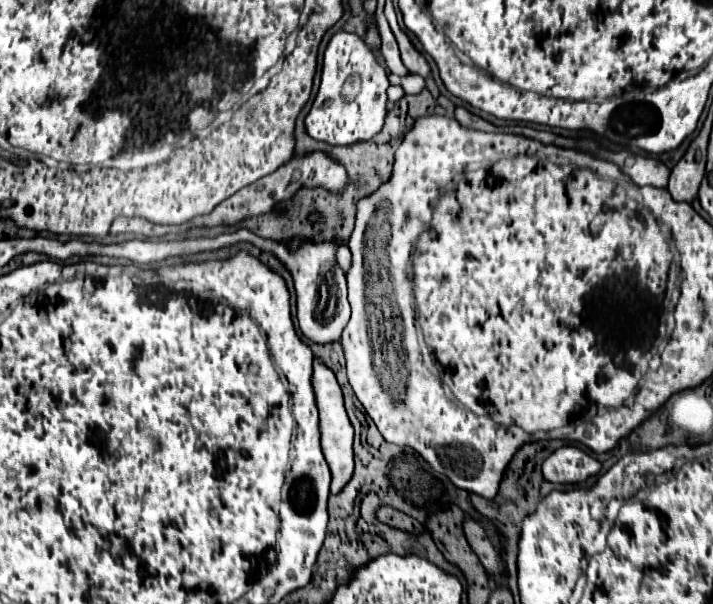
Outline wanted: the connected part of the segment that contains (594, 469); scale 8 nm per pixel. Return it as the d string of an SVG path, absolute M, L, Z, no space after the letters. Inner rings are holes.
M566 445L556 449L544 463L542 473L550 483L580 483L600 471L600 461L586 451Z

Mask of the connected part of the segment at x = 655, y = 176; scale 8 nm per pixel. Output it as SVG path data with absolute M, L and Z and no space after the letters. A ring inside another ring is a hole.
M636 157L636 163L628 169L622 169L638 187L652 185L664 189L668 185L668 175L670 171L666 169L664 163L652 161L650 157Z

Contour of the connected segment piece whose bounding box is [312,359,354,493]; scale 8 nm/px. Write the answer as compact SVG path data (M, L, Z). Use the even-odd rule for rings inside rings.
M314 359L314 375L312 375L312 383L314 383L314 393L316 393L316 403L318 403L318 411L320 411L320 439L322 439L322 451L326 457L326 463L332 471L332 485L330 485L330 493L338 493L352 477L354 471L354 459L352 459L352 439L354 439L354 427L346 415L344 409L344 401L342 401L342 391L340 385L334 377L334 373L322 365L318 359Z

